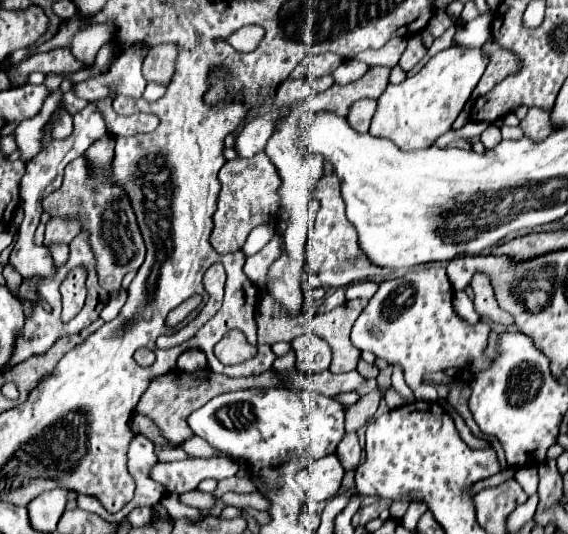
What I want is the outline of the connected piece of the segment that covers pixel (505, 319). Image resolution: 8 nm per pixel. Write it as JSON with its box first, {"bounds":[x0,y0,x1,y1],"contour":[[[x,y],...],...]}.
{"bounds":[471,273,513,325],"contour":[[[477,273],[477,275],[473,277],[471,289],[473,289],[473,293],[475,293],[473,303],[475,303],[475,311],[479,313],[479,317],[491,319],[491,321],[495,321],[495,323],[511,325],[513,317],[511,317],[507,311],[503,311],[503,309],[497,305],[495,297],[493,297],[493,289],[491,289],[491,285],[489,285],[487,275]]]}

